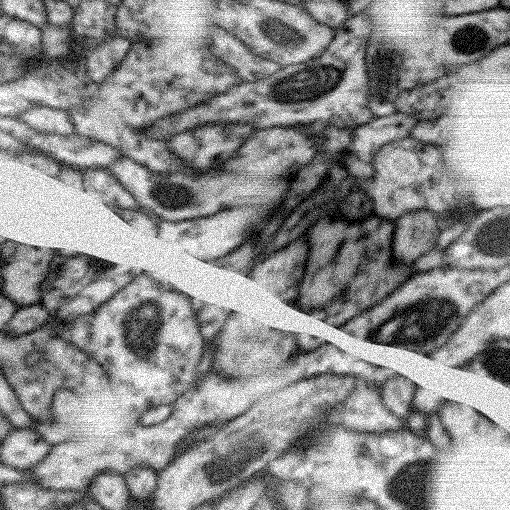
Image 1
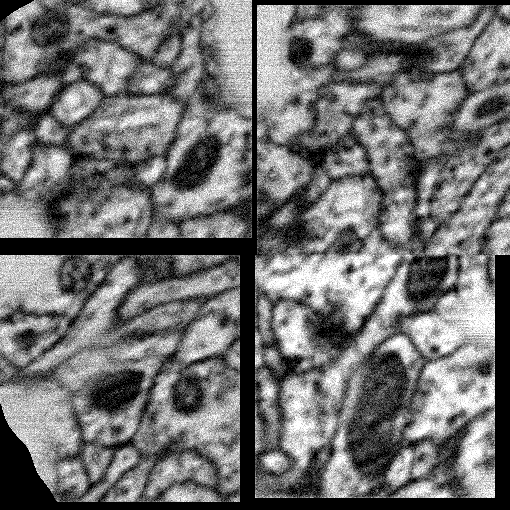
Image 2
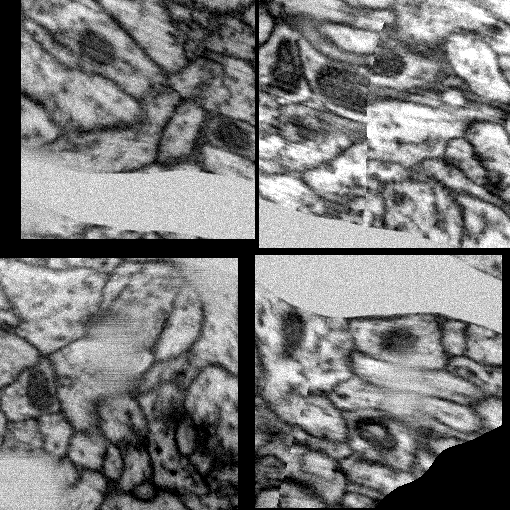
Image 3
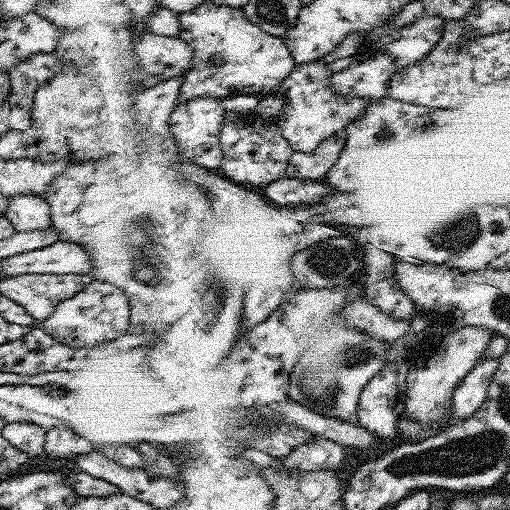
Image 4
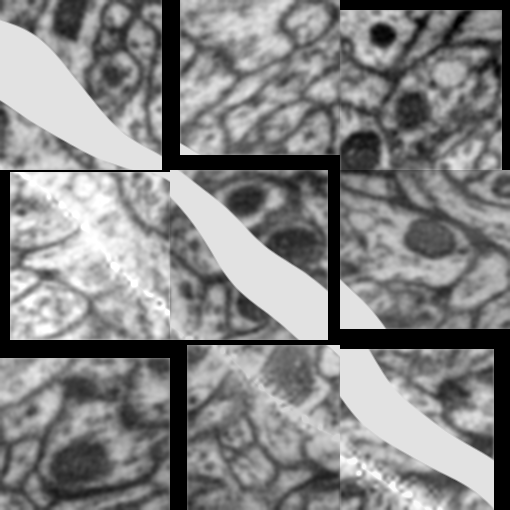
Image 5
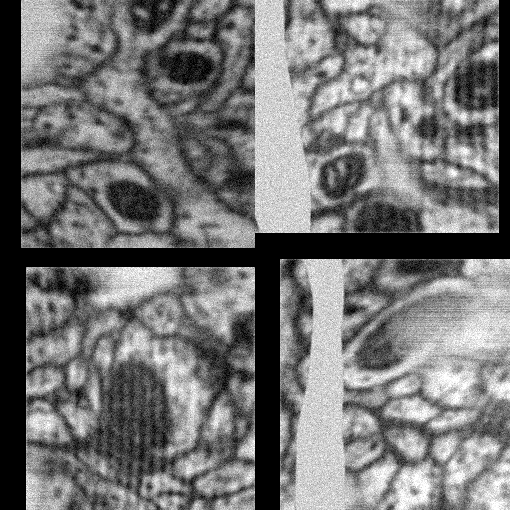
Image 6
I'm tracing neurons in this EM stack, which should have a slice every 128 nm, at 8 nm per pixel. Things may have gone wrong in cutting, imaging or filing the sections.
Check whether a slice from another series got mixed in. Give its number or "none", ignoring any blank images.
none

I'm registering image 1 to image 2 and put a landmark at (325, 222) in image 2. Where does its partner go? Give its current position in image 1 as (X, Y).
(367, 164)

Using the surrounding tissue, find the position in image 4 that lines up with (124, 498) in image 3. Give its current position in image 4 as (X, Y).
(129, 0)

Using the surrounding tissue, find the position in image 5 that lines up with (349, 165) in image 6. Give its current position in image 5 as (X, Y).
(247, 191)

